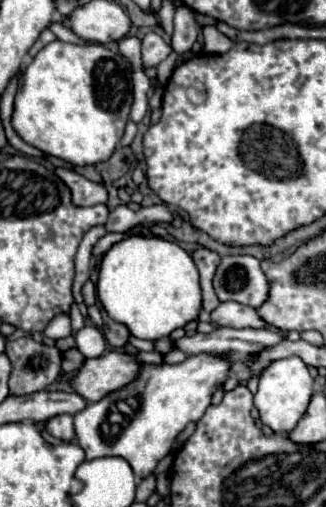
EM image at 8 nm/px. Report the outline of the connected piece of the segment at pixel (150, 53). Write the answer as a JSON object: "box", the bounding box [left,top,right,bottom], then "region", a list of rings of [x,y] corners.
{"box":[141,31,171,69],"region":[[[149,31],[143,37],[141,53],[143,53],[143,67],[145,69],[147,67],[157,67],[171,53],[171,45],[161,35],[157,35],[155,31]]]}

